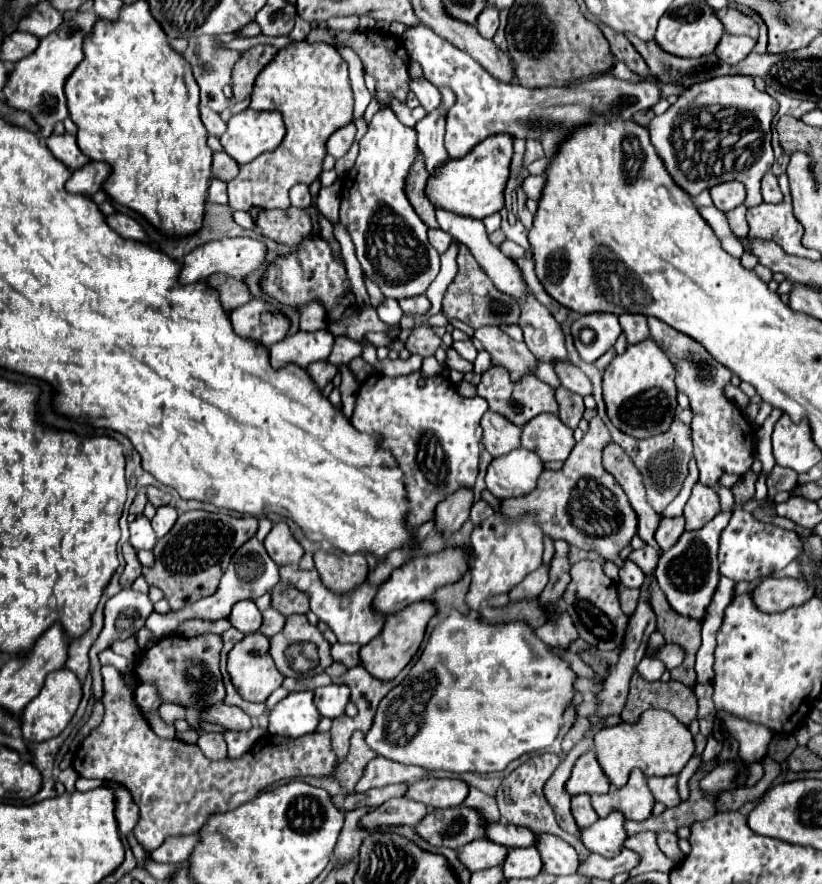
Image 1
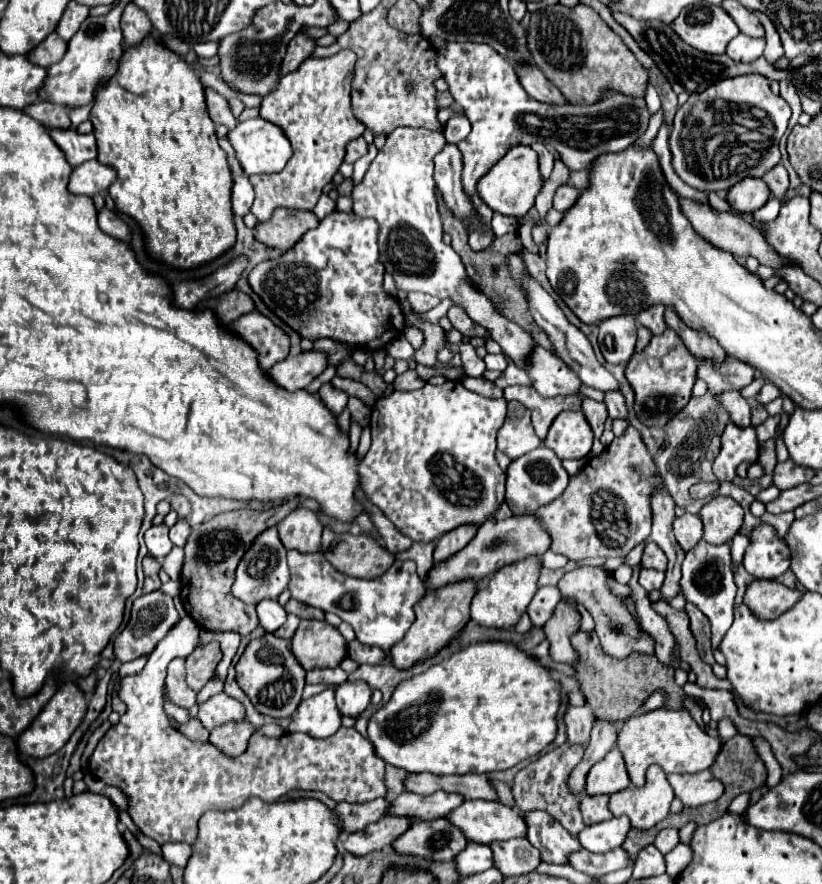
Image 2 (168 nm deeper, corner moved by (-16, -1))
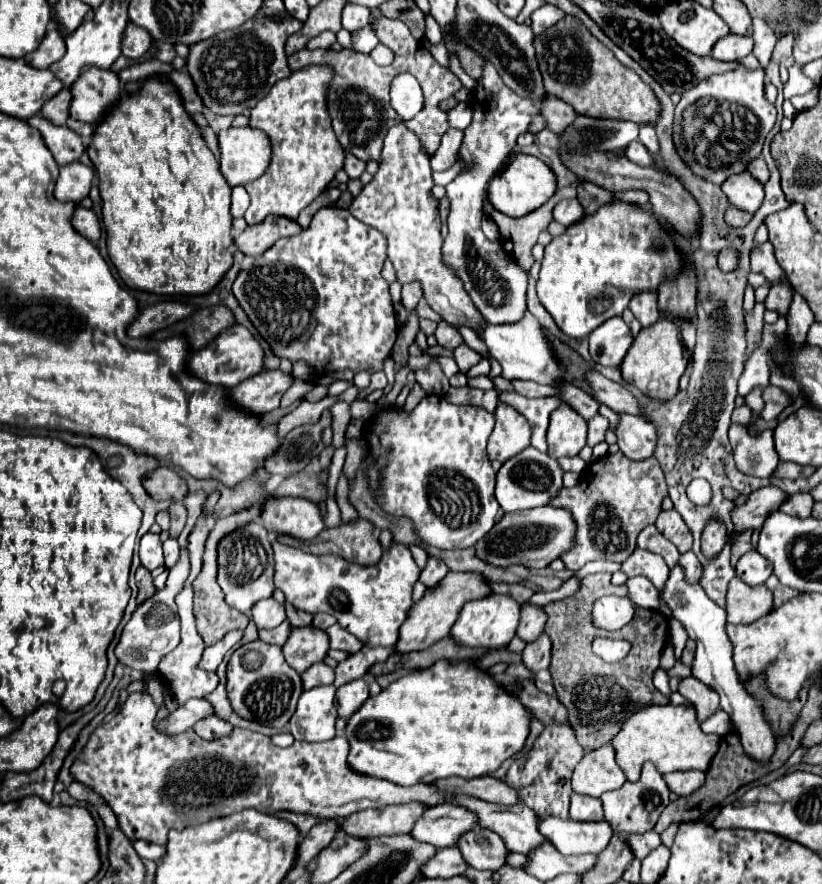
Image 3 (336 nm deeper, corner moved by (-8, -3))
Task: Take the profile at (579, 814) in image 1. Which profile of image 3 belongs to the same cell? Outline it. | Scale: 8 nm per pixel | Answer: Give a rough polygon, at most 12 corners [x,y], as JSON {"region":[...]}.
{"region":[[572,794],[572,820],[604,820],[600,798]]}

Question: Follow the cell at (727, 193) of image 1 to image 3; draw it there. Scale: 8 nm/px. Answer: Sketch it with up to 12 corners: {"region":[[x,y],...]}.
{"region":[[734,174],[722,184],[728,202],[754,214],[764,186],[750,174]]}

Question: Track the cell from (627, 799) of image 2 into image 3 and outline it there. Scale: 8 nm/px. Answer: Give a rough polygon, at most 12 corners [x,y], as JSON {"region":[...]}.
{"region":[[652,762],[600,796],[616,834],[648,832],[670,790]]}

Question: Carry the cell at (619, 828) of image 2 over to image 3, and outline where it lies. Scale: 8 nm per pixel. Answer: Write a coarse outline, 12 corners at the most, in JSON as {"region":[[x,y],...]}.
{"region":[[548,816],[540,832],[564,856],[600,854],[612,838],[606,820]]}

